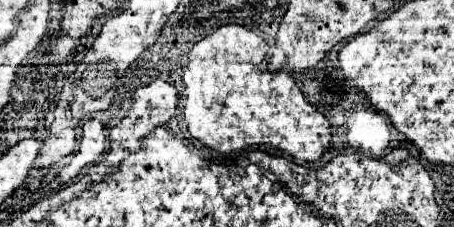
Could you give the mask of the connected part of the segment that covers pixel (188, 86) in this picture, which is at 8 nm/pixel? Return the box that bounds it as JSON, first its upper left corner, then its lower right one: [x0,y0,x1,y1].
[183,25,331,161]

